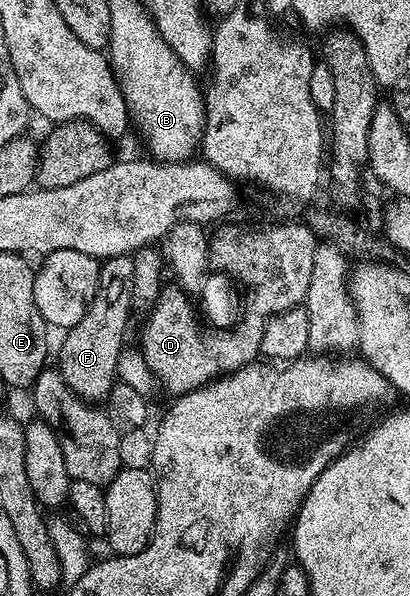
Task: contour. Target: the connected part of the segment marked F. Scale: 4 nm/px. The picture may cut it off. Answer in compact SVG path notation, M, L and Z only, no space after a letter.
M119 255L113 259L106 259L100 263L100 276L94 297L88 303L86 313L78 325L67 328L63 332L64 340L60 343L60 364L58 370L66 385L79 399L85 401L107 400L113 383L117 382L115 365L121 348L126 345L124 334L128 331L128 314L134 311L131 299L133 288L134 261L131 255Z

